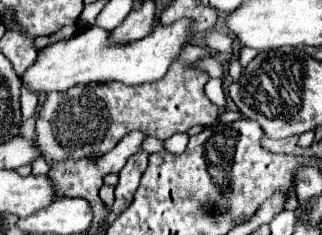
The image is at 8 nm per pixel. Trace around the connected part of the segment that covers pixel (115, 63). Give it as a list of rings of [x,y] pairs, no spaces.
[[[181,19],[169,27],[159,25],[153,33],[147,37],[119,45],[109,41],[109,33],[91,25],[83,33],[79,33],[73,39],[51,43],[43,49],[39,49],[39,55],[35,63],[21,75],[23,87],[29,91],[41,95],[51,91],[67,91],[73,85],[87,85],[87,83],[105,83],[105,81],[121,81],[125,85],[139,85],[161,79],[169,65],[179,57],[181,47],[189,43],[189,19]]]

